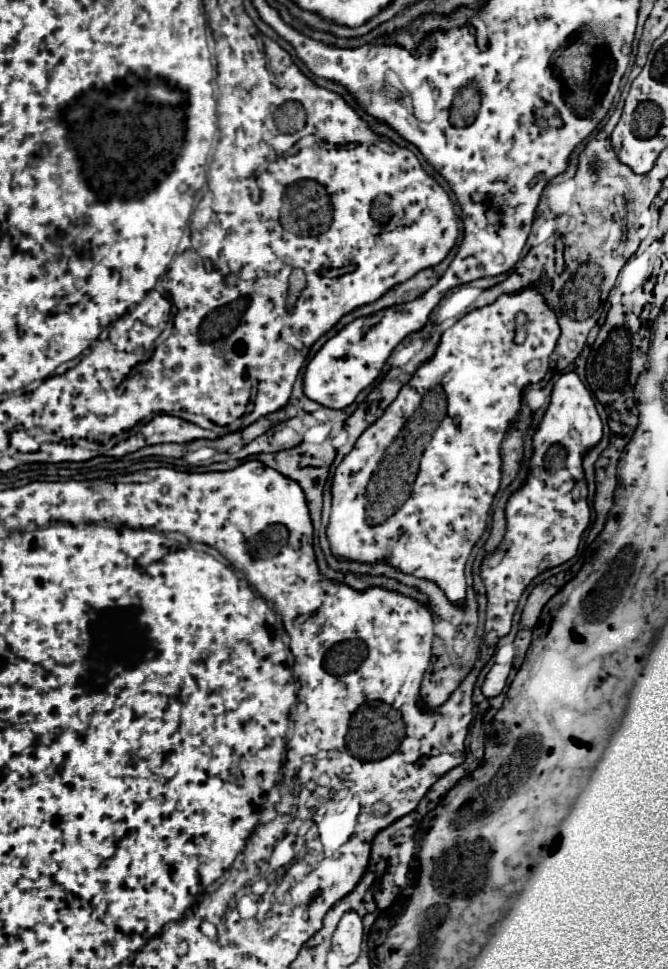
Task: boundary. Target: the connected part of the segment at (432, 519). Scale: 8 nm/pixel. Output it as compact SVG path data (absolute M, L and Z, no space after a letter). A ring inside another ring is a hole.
M530 287L516 295L502 295L482 309L474 309L444 331L436 355L420 365L394 403L362 433L356 447L344 457L334 473L332 515L326 529L334 555L362 563L394 563L404 573L434 581L450 601L462 605L466 597L464 565L474 543L486 529L488 511L500 487L500 443L520 411L522 389L528 383L544 379L548 357L554 351L558 337L560 327L556 313L550 311L542 295ZM518 313L526 313L528 317L528 337L522 345L514 343Z

